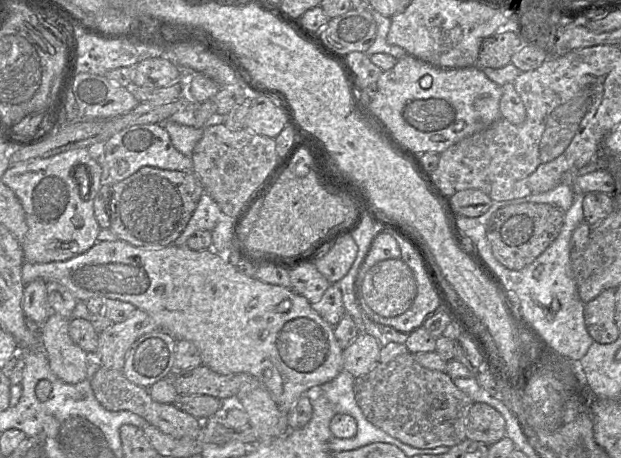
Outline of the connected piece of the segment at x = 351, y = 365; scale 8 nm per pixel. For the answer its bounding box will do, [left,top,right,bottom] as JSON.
[343,333,381,378]

